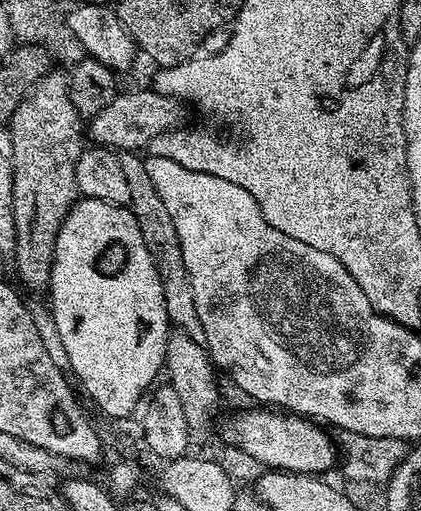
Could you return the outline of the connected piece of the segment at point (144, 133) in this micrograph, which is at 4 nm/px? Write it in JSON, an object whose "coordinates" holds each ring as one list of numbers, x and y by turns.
{"coordinates":[[153,88,138,90,135,94,115,93,112,104,104,108,94,118,89,119,88,134,99,146,105,146,115,152,138,152,149,147,156,136,167,134,175,129,179,103,175,99,158,93]]}

